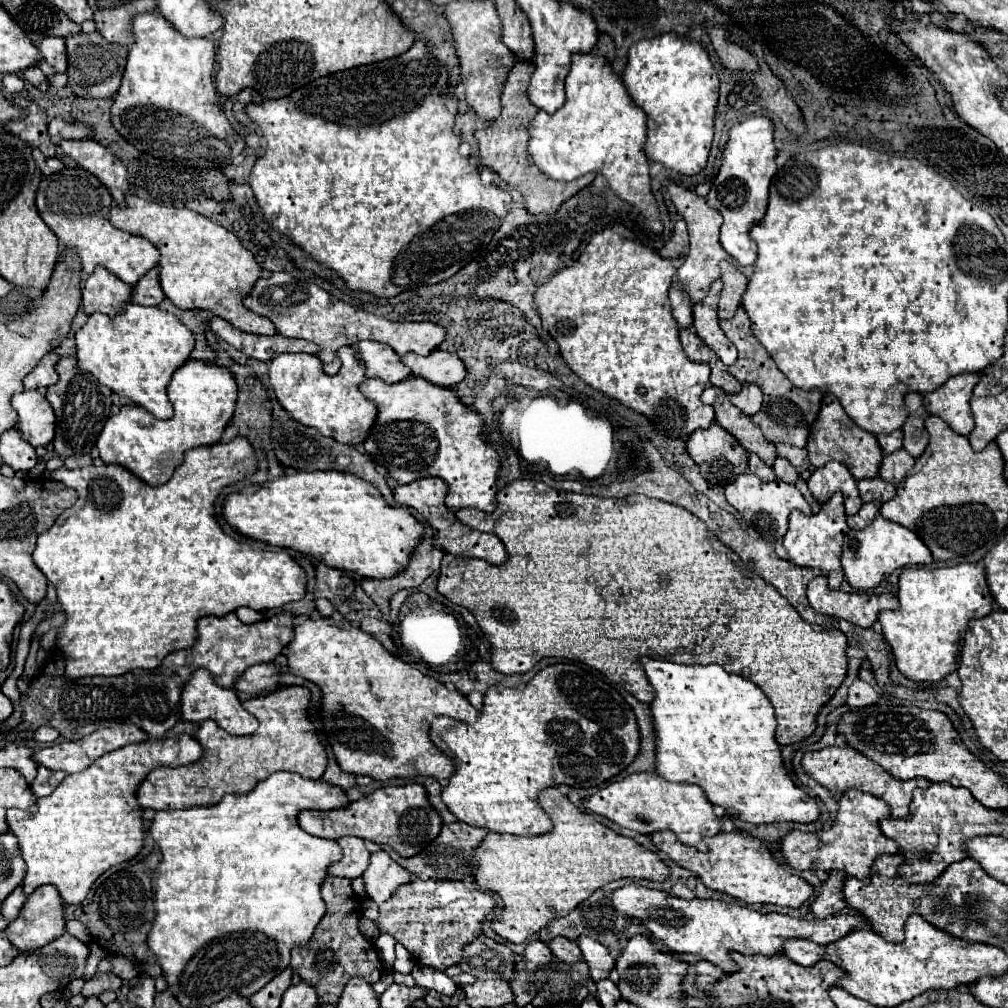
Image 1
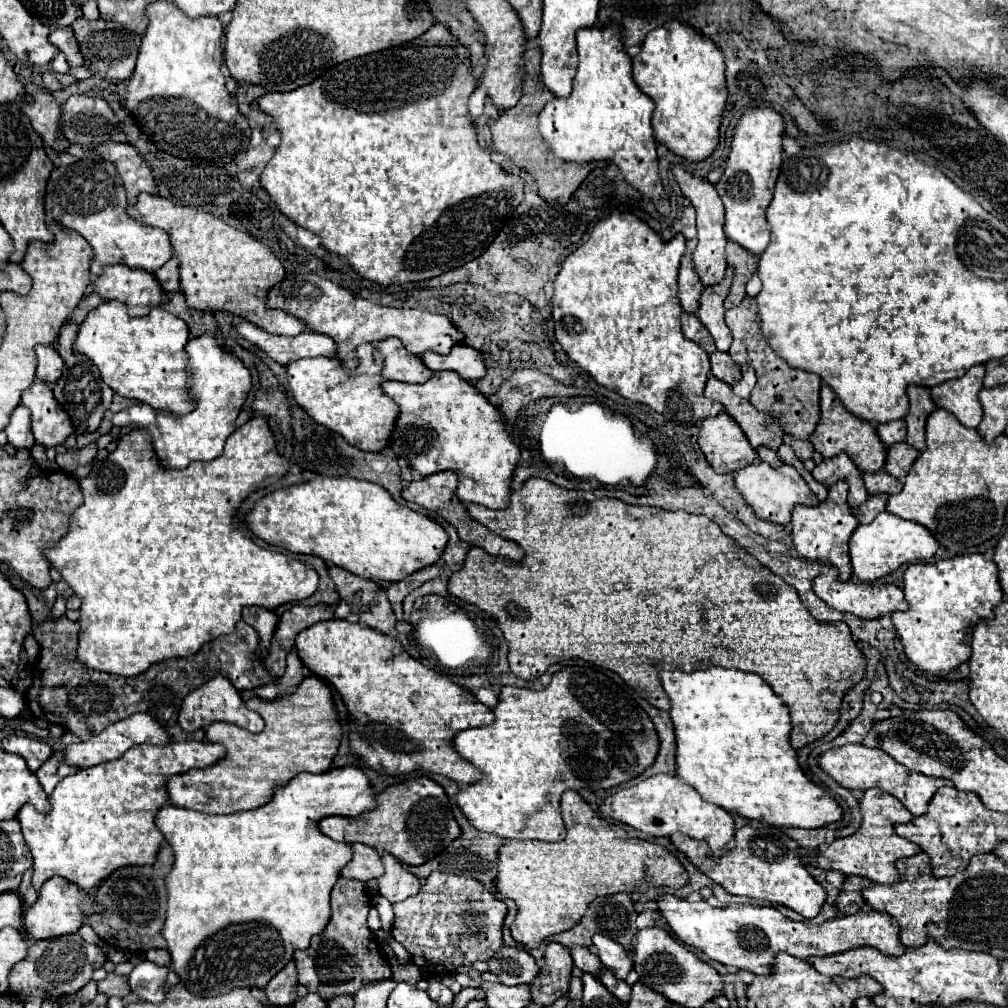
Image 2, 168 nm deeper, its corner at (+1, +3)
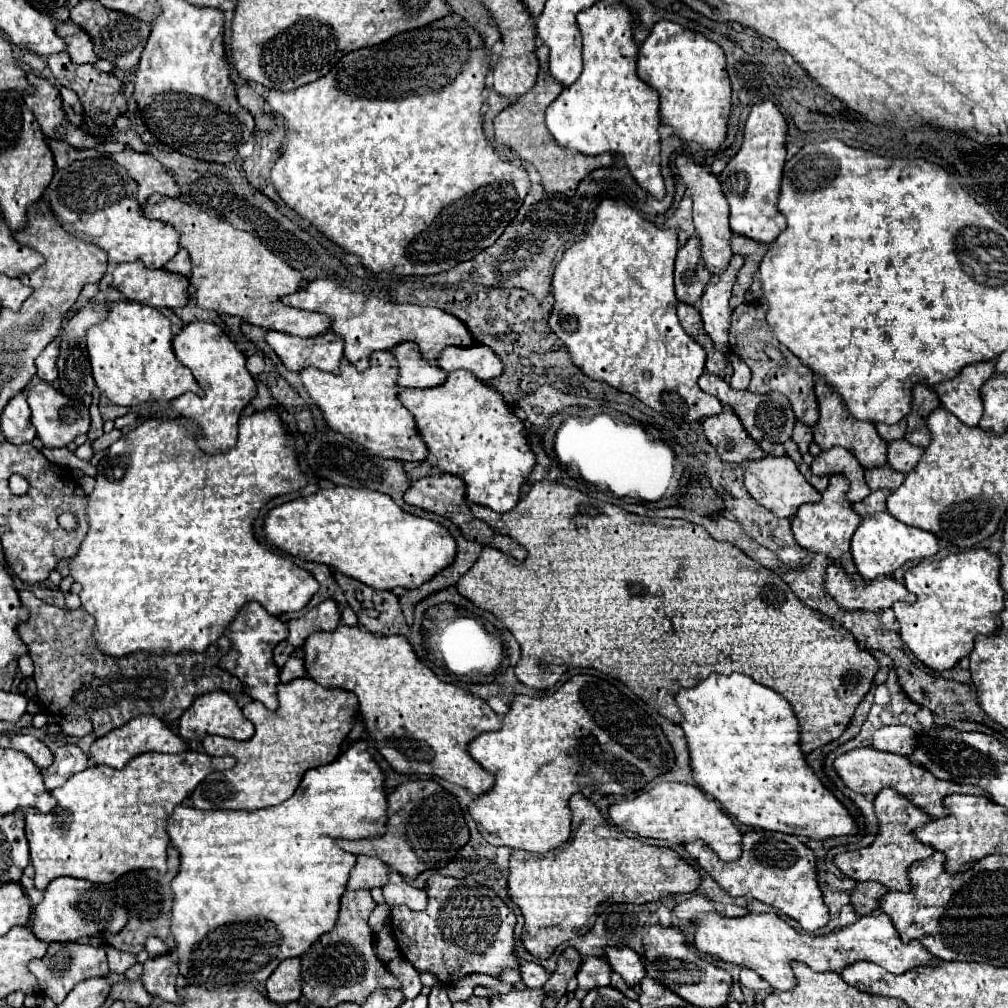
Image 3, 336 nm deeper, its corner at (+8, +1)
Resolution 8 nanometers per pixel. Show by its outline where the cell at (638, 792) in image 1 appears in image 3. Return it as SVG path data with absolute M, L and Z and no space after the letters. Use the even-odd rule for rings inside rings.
M658 783L652 791L640 793L634 799L624 799L610 807L610 817L614 825L624 831L632 831L640 837L666 839L674 845L692 843L702 839L710 849L714 849L722 861L734 861L742 855L742 833L734 821L722 811L722 807L706 797L706 793L688 783Z

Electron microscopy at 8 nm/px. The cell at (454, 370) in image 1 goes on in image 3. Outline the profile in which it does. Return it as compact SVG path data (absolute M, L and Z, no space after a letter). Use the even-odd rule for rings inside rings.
M486 345L446 347L436 365L448 373L454 369L470 369L484 383L496 379L504 371L498 355L494 355L494 351L490 351Z

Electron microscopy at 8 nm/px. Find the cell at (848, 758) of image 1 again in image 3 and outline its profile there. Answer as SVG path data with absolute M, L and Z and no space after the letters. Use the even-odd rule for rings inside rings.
M860 747L860 749L854 749L854 751L838 757L834 761L834 769L838 771L842 781L852 791L864 793L864 795L876 795L884 787L890 787L890 789L906 795L914 805L922 807L934 819L948 815L948 811L944 809L944 797L946 795L968 793L968 791L970 791L970 795L984 795L986 793L986 791L982 791L980 787L974 787L974 785L958 785L958 783L942 781L942 779L934 777L930 771L924 771L924 767L918 767L916 763L912 763L908 757L878 751L878 749L872 749L872 747Z

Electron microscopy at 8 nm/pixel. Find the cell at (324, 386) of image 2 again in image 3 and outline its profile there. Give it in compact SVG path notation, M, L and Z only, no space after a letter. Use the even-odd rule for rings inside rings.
M390 351L372 353L370 367L366 371L354 369L344 359L338 375L306 367L302 369L300 379L334 431L380 457L398 461L424 461L428 457L428 447L418 435L414 415L398 399L398 363L394 363L394 355L390 355Z

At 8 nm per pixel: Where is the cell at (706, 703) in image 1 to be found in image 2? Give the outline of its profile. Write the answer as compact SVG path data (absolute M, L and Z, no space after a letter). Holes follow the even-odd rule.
M709 667L705 671L685 673L681 669L659 671L661 685L671 701L671 721L675 727L675 767L677 777L689 783L709 803L723 807L747 819L757 819L775 827L817 829L841 819L841 807L819 785L811 783L797 763L797 755L789 745L791 721L785 703L773 689L753 673Z

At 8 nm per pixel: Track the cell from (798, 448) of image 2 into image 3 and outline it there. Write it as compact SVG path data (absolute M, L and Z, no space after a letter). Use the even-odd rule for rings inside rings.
M796 421L792 439L798 443L800 453L806 453L806 451L808 451L808 445L810 445L812 439L814 439L814 437L812 437L812 427L810 427L810 425L804 425L802 421Z

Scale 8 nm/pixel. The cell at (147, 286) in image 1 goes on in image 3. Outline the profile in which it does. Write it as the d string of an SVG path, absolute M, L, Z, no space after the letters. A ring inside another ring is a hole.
M180 249L180 253L176 253L176 255L166 263L164 269L174 271L174 273L180 273L180 275L188 275L188 273L190 273L190 267L192 267L192 263L190 263L190 253L188 253L186 249Z

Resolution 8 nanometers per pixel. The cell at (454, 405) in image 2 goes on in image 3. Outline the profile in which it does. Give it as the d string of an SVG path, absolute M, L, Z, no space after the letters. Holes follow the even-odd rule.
M460 369L452 371L446 383L440 387L432 387L426 391L400 389L400 401L414 415L418 431L430 449L430 461L444 473L452 473L464 479L466 497L470 503L490 507L496 513L506 513L518 503L522 485L528 481L536 465L536 455L528 445L522 419L514 415L512 407L502 399L502 395L498 395L488 383L476 379L476 375L470 375L470 371Z

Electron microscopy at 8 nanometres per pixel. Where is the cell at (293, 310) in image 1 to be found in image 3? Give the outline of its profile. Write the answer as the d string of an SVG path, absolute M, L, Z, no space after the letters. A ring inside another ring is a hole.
M312 281L308 283L308 289L304 285L300 291L286 295L282 303L332 317L334 319L332 331L346 341L346 347L344 347L346 359L360 371L368 367L368 359L374 351L388 351L404 341L418 343L422 357L428 361L438 359L442 349L448 345L458 345L458 347L474 345L474 339L468 333L468 327L458 317L452 317L442 309L420 307L412 303L382 301L378 297L354 293L348 287L338 285L334 281Z

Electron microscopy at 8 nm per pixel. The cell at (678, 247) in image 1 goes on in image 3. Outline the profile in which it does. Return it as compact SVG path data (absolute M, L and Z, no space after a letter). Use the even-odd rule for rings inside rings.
M684 197L672 217L672 225L680 229L680 245L684 245L692 233L694 233L694 223L692 223L692 199Z

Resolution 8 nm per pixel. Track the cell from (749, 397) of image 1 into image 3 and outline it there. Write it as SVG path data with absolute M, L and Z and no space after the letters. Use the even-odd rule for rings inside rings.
M736 361L730 385L734 389L748 389L748 383L750 383L750 369L748 369L748 365L744 365L742 361Z

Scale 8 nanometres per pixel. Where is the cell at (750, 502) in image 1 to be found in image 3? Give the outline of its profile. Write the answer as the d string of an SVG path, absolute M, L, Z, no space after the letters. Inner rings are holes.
M766 455L764 459L750 461L748 469L746 469L746 475L744 475L744 483L746 483L748 493L760 505L764 505L766 509L770 509L776 515L794 515L800 505L816 503L820 499L820 493L802 477L796 463L786 455L784 457Z

